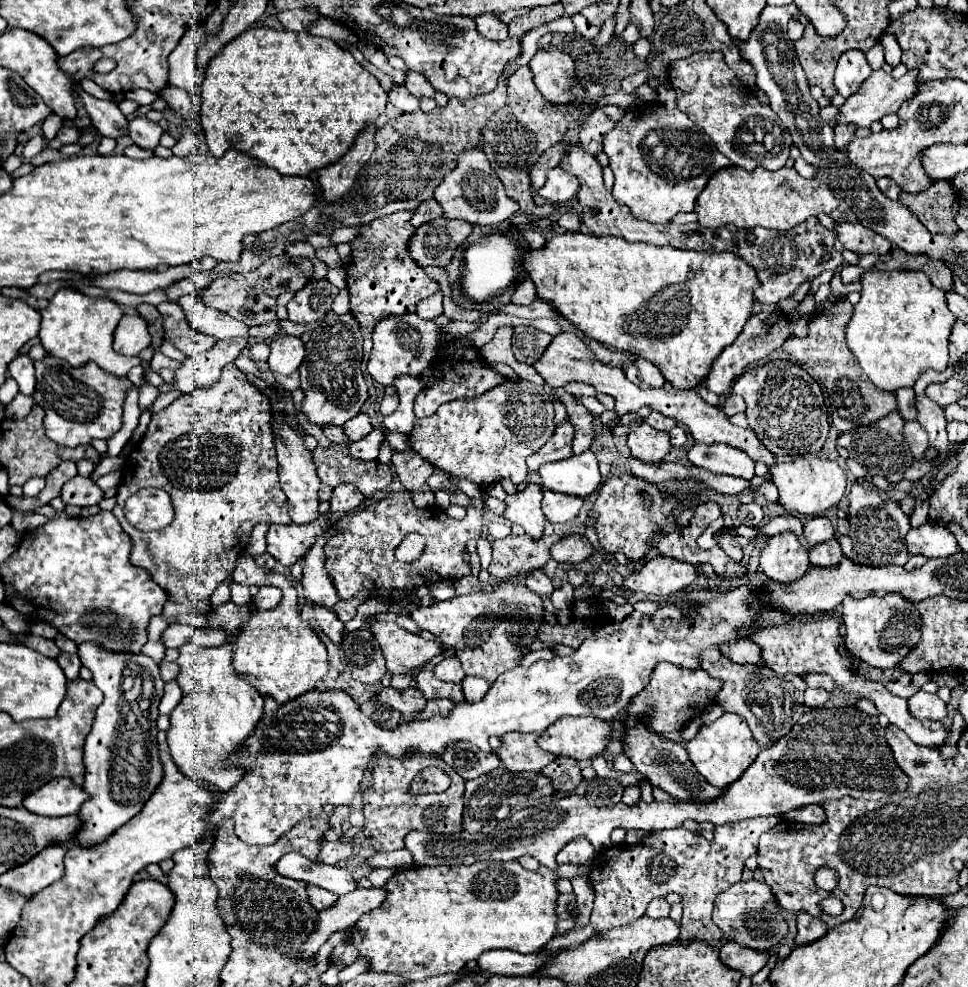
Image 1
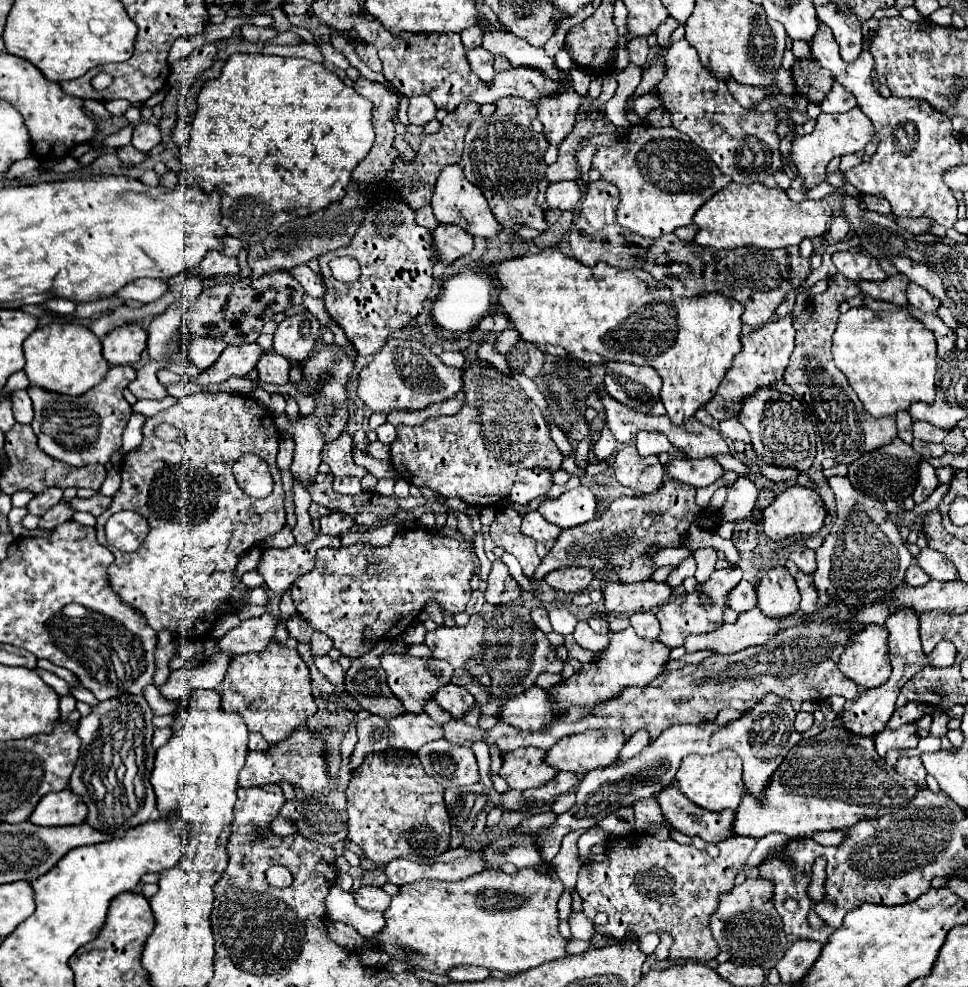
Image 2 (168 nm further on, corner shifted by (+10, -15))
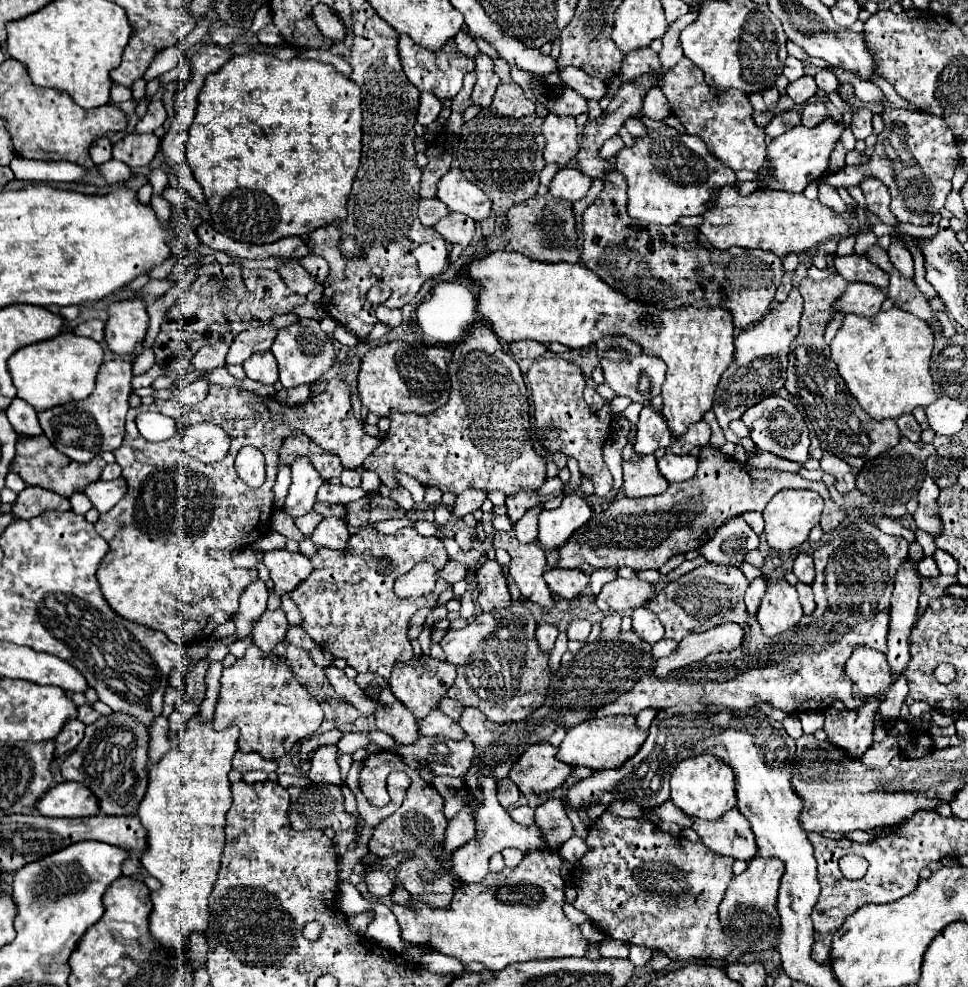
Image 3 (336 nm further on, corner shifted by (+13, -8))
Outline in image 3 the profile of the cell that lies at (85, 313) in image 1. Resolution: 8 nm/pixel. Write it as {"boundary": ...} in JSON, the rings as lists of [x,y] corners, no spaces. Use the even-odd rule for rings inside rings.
{"boundary":[[[62,333],[50,341],[40,341],[18,349],[18,353],[8,361],[8,371],[18,391],[16,397],[34,405],[34,409],[40,413],[68,401],[86,399],[94,391],[94,379],[102,361],[104,351],[100,343],[74,333]]]}

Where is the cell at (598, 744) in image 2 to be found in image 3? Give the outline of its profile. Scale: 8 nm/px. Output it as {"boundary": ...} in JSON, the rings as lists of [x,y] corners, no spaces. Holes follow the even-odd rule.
{"boundary":[[[632,715],[588,719],[566,731],[566,739],[558,749],[558,759],[566,761],[568,765],[584,765],[590,769],[618,769],[638,753],[646,737],[648,731],[640,731],[636,725],[636,717]]]}

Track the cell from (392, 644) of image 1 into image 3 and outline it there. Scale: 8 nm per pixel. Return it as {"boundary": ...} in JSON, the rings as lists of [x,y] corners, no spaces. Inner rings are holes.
{"boundary":[[[424,657],[422,661],[412,659],[406,665],[398,665],[398,669],[394,669],[394,673],[390,677],[390,689],[392,689],[394,697],[402,705],[406,705],[408,711],[412,711],[412,715],[416,719],[424,719],[432,709],[438,709],[440,701],[446,697],[448,689],[454,685],[454,679],[456,679],[454,665]]]}

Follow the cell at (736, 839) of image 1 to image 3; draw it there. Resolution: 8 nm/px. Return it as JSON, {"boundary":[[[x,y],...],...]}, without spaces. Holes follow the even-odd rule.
{"boundary":[[[608,811],[590,825],[586,845],[588,851],[576,863],[572,877],[576,889],[576,901],[572,905],[584,911],[604,935],[630,945],[642,945],[648,949],[664,951],[672,961],[690,961],[706,957],[724,959],[730,955],[734,943],[724,935],[724,929],[718,919],[718,905],[722,903],[726,887],[734,877],[732,857],[722,857],[710,851],[704,843],[692,843],[682,835],[664,833],[650,821],[624,819]],[[680,885],[694,887],[690,891],[692,895],[688,893],[686,899],[682,899],[682,895],[676,897],[674,889]]]}

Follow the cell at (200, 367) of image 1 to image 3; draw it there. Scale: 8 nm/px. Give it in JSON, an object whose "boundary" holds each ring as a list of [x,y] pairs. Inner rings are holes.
{"boundary":[[[262,325],[256,329],[242,331],[240,335],[234,337],[234,343],[230,345],[230,351],[226,357],[228,365],[242,365],[254,353],[270,351],[276,335],[278,335],[278,329],[272,325]]]}

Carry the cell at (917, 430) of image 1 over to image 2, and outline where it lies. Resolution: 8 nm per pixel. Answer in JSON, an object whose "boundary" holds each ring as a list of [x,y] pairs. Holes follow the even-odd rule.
{"boundary":[[[921,460],[921,462],[919,462],[917,486],[915,486],[915,490],[913,490],[913,500],[915,500],[917,504],[923,502],[937,486],[939,486],[939,480],[937,480],[935,468],[933,468],[927,460]]]}

